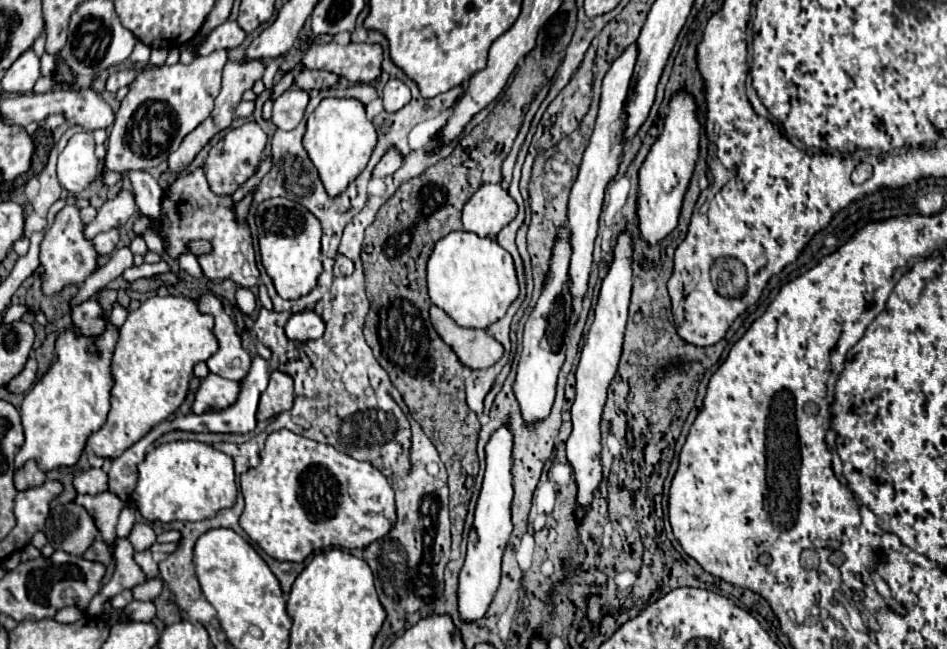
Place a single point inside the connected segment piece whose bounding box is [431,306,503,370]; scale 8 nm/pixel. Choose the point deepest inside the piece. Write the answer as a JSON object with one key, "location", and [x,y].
{"location":[477,349]}

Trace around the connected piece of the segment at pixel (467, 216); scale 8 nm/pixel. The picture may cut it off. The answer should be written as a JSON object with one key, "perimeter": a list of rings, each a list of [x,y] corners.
{"perimeter":[[[483,184],[463,208],[463,230],[497,236],[517,212],[515,200],[499,184]]]}

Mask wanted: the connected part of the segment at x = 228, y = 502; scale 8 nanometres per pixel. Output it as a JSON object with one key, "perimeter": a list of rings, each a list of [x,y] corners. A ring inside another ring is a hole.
{"perimeter":[[[177,440],[159,444],[147,452],[145,460],[139,464],[139,480],[131,500],[145,520],[173,522],[211,518],[217,510],[231,508],[235,496],[237,484],[231,456],[203,442]]]}

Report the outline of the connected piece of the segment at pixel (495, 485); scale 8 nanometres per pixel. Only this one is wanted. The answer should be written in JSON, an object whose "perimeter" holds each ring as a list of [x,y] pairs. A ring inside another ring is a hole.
{"perimeter":[[[503,426],[499,428],[485,452],[487,452],[487,470],[485,470],[485,480],[483,480],[483,488],[477,500],[477,508],[475,508],[475,522],[473,528],[469,532],[469,544],[467,544],[467,558],[465,564],[461,568],[459,574],[459,590],[457,590],[457,598],[459,598],[459,616],[463,622],[471,622],[471,620],[479,620],[485,616],[497,586],[499,586],[499,578],[501,578],[501,556],[505,550],[505,544],[511,536],[511,498],[513,498],[513,482],[511,482],[511,432]]]}

